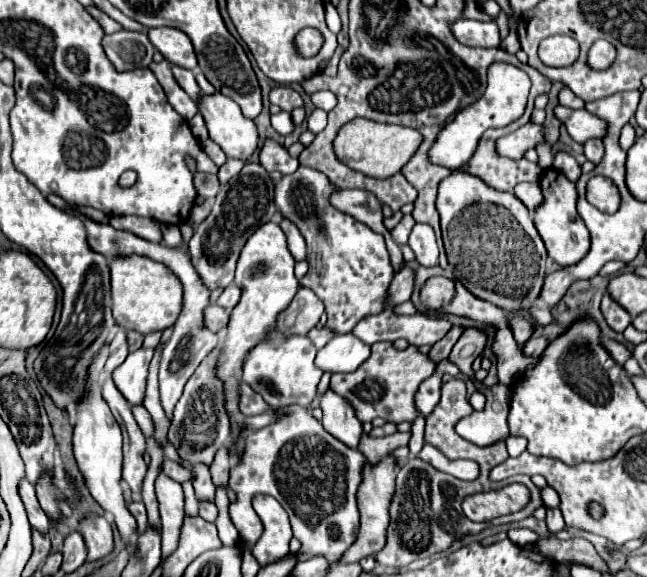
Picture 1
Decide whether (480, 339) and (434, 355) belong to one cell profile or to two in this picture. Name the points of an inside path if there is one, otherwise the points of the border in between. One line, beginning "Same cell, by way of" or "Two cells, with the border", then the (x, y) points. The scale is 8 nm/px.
Two cells, with the border (448, 358), (450, 352), (452, 351), (452, 348), (454, 347), (454, 344), (456, 344), (456, 342), (460, 339), (463, 329)

